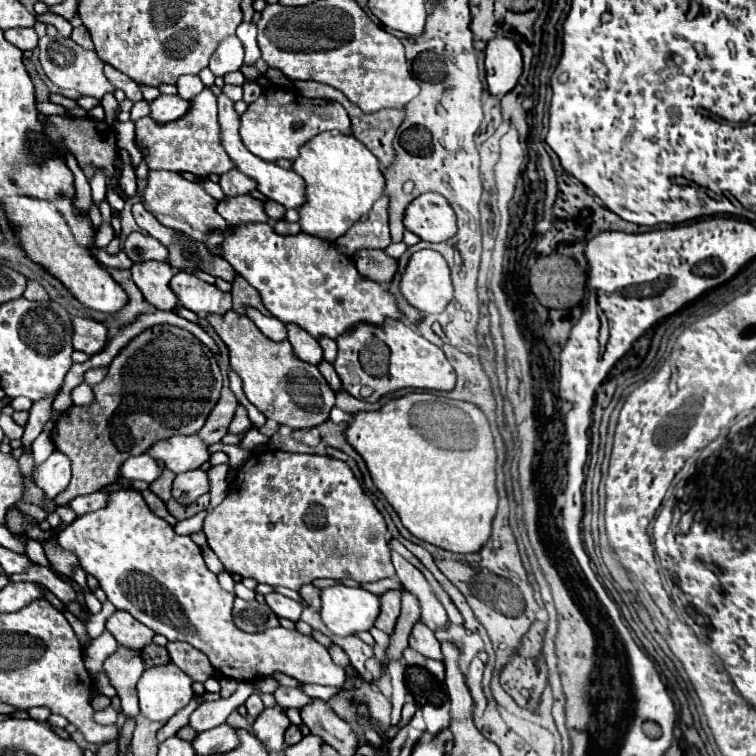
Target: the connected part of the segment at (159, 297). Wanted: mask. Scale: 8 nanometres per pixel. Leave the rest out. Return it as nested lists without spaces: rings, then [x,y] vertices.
[[[138,261],[132,265],[132,279],[142,291],[144,299],[158,309],[172,311],[178,303],[174,291],[168,287],[172,279],[172,267],[160,261]]]

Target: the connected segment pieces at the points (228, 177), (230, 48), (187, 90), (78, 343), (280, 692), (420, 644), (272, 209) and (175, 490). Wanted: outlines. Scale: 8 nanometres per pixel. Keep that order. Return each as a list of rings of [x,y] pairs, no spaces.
[[[236,169],[226,171],[224,175],[220,175],[218,185],[222,187],[222,191],[224,191],[226,197],[236,197],[236,195],[250,193],[250,191],[256,187],[252,179],[248,179],[246,175],[242,175],[242,173],[236,171]]]
[[[236,35],[232,37],[226,37],[218,49],[214,51],[214,55],[210,57],[210,71],[216,75],[216,77],[222,77],[230,71],[238,71],[244,57],[242,57],[244,49],[242,49],[242,43],[238,41]]]
[[[182,75],[176,81],[176,89],[178,89],[178,95],[182,99],[192,99],[192,97],[196,97],[204,89],[204,83],[200,81],[198,75]]]
[[[72,317],[74,325],[74,335],[72,335],[72,345],[76,351],[84,351],[86,355],[94,355],[104,349],[108,341],[108,331],[104,325],[86,319],[86,317]]]
[[[278,687],[274,691],[274,697],[278,701],[280,707],[294,707],[294,709],[300,709],[304,707],[306,703],[310,703],[310,697],[304,695],[300,689],[292,689],[292,687]]]
[[[418,621],[410,633],[410,647],[430,659],[440,659],[442,661],[442,651],[440,651],[440,641],[434,637],[434,631],[428,629],[424,623]]]
[[[270,199],[264,203],[264,209],[266,209],[266,215],[270,219],[274,219],[274,221],[280,221],[284,217],[284,213],[286,213],[284,205],[278,205],[276,201],[270,201]]]
[[[202,469],[180,473],[172,483],[172,499],[182,505],[194,503],[206,491],[208,491],[208,477]]]

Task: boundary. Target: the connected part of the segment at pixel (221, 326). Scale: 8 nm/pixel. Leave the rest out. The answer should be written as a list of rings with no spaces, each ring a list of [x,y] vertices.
[[[226,311],[224,315],[204,315],[204,319],[226,343],[232,371],[242,379],[248,401],[254,403],[266,419],[274,419],[290,429],[310,429],[328,419],[336,393],[330,389],[316,365],[294,355],[290,341],[270,341],[268,337],[262,337],[262,331],[250,319],[246,315],[238,315],[236,311]]]

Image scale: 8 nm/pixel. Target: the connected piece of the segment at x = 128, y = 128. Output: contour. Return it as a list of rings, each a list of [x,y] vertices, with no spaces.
[[[129,120],[118,122],[114,126],[118,149],[125,149],[131,156],[132,165],[137,168],[142,160],[142,154],[135,146],[135,124]]]

